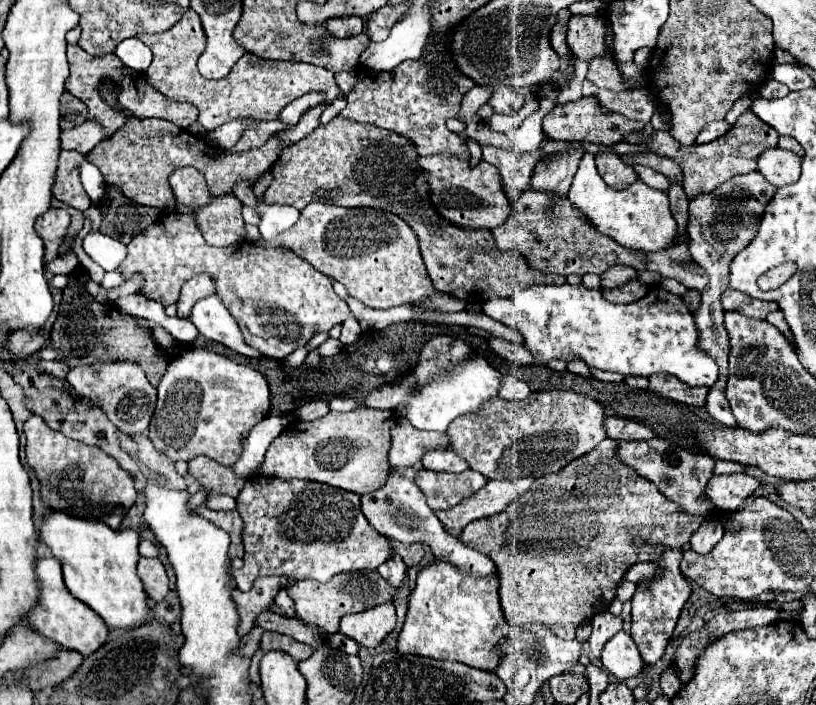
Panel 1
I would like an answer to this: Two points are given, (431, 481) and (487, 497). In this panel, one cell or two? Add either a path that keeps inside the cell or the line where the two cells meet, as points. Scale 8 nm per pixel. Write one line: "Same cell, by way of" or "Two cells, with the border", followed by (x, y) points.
Two cells, with the border (435, 511), (450, 509), (461, 504), (470, 496), (476, 494), (476, 492), (479, 492), (489, 480)

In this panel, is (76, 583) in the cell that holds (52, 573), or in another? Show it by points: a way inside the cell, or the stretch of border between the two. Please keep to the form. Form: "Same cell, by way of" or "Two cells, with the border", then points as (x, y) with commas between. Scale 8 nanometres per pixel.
Two cells, with the border (51, 557), (57, 558), (62, 563), (63, 579), (68, 592), (74, 598), (83, 602), (88, 608), (91, 608), (96, 614), (99, 614), (111, 633)

